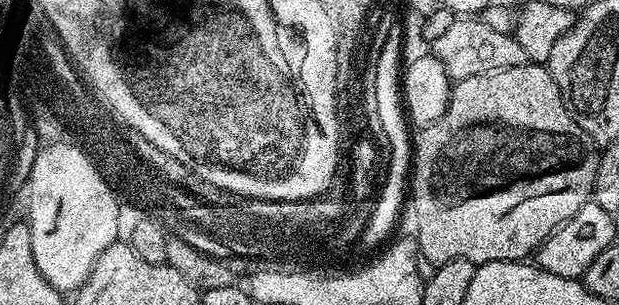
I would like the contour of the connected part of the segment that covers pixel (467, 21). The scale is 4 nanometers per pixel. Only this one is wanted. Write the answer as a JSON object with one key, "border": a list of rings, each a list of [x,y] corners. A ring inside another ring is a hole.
{"border":[[[477,16],[457,17],[456,22],[450,24],[450,29],[430,44],[430,54],[439,60],[442,68],[446,68],[453,83],[466,80],[470,76],[482,76],[486,72],[522,66],[529,61],[526,48],[518,44],[515,36],[482,24],[482,20]]]}

